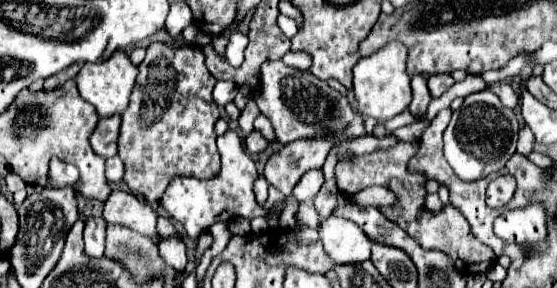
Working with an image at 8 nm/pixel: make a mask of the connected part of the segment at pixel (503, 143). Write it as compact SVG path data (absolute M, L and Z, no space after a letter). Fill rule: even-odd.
M481 90L469 94L461 108L453 110L453 118L445 130L445 158L461 180L481 180L499 172L517 150L519 124L511 108L503 106L495 92Z

